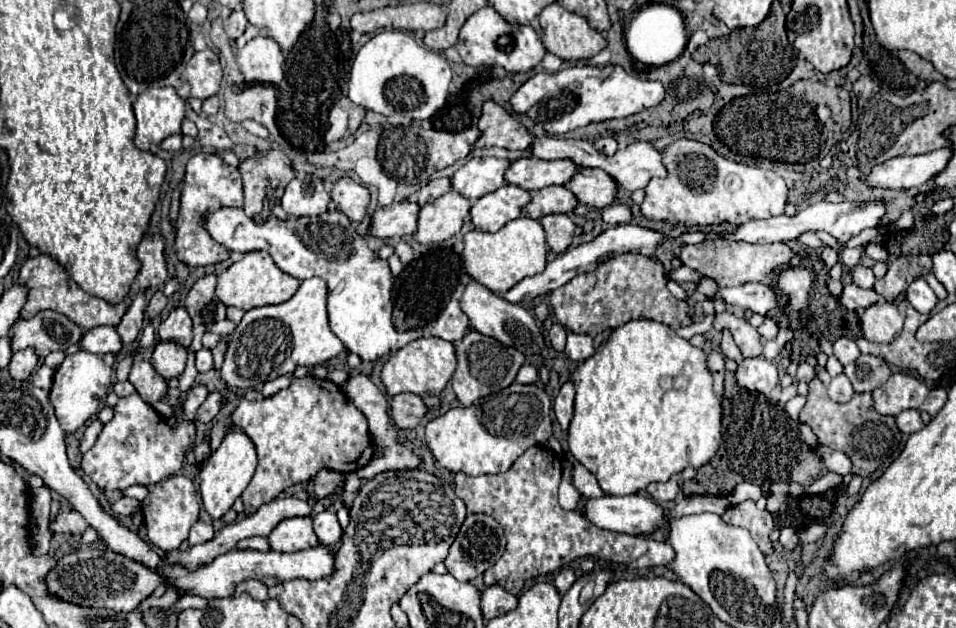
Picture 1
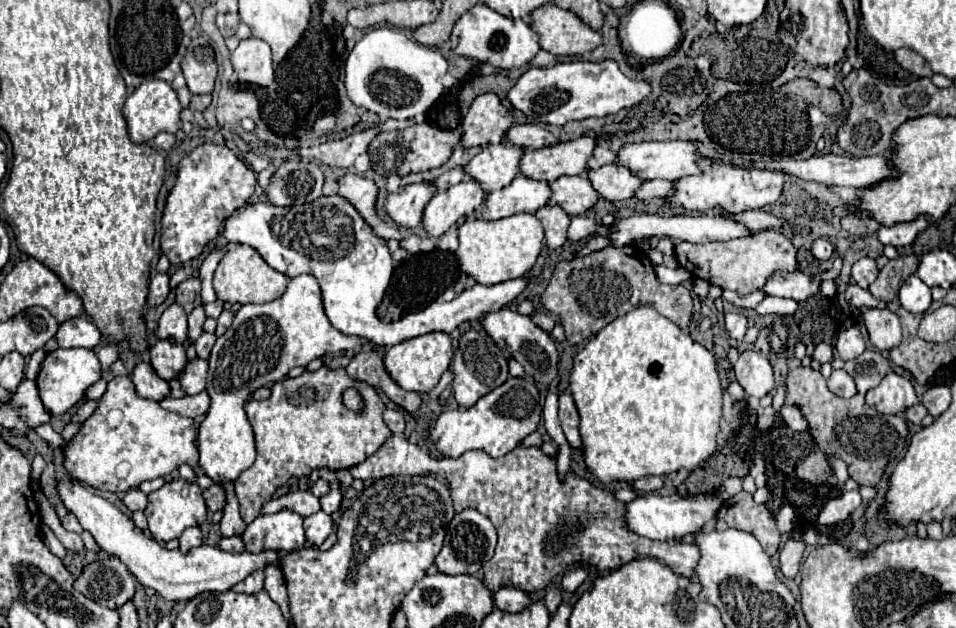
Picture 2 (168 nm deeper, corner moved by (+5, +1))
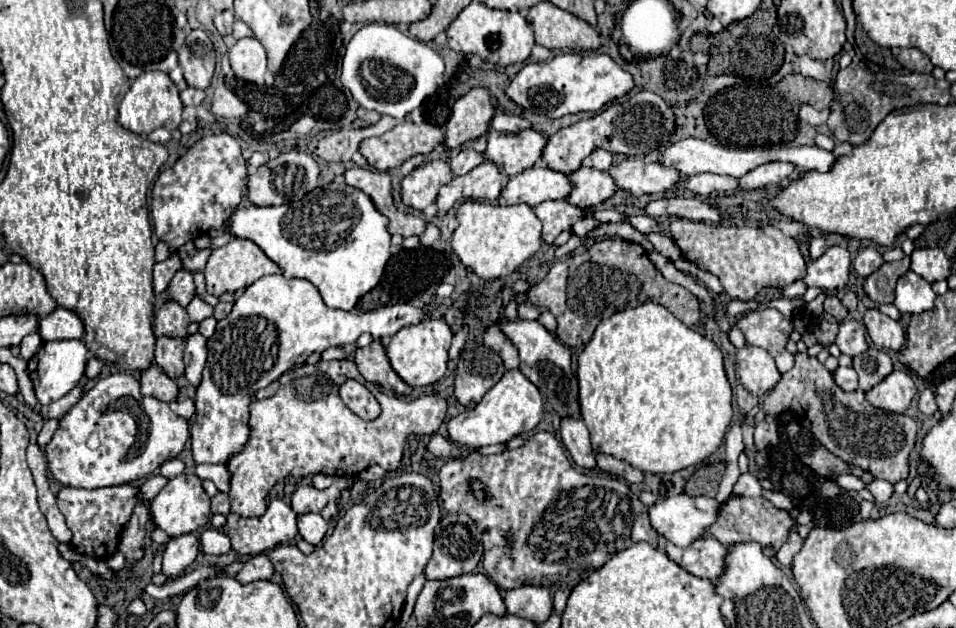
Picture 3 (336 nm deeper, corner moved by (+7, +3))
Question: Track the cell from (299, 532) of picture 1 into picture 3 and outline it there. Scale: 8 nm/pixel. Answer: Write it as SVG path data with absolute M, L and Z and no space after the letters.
M280 499L272 501L262 517L240 517L236 513L230 513L226 519L228 521L226 521L224 531L232 541L232 549L238 555L248 555L248 557L270 551L270 549L274 549L278 545L292 543L294 535L298 533L298 529L296 529L296 513L290 509L290 505L286 505Z

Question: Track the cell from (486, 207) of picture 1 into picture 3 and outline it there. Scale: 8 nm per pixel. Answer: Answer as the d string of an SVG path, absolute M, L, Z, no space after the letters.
M536 165L512 177L500 193L500 201L506 205L526 203L530 207L536 207L548 199L564 199L570 195L570 191L572 181L566 173Z

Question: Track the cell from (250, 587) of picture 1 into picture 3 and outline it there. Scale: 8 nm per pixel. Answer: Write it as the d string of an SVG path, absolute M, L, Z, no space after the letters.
M260 553L260 555L254 555L250 557L244 567L238 571L236 579L240 583L252 583L252 581L258 581L258 579L270 579L274 573L274 567L268 559L266 553Z

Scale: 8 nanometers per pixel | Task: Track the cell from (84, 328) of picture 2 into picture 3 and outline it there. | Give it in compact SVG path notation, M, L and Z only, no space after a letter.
M56 307L50 315L38 321L38 333L44 341L80 339L84 335L84 325L76 313Z

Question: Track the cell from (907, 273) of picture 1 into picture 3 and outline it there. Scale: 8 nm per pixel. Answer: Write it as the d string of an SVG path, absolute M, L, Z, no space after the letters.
M910 257L892 261L892 263L884 263L880 269L876 269L872 275L866 277L864 281L866 295L876 303L892 303L896 281L908 269L910 269Z

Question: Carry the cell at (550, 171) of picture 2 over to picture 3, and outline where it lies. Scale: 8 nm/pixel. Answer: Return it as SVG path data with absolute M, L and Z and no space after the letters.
M638 91L638 93L626 95L624 101L612 103L608 109L598 113L596 117L578 121L554 133L544 147L542 159L554 171L574 173L580 167L582 159L588 157L598 147L610 153L622 153L628 157L648 155L654 151L662 151L668 145L674 131L676 131L676 117L672 107L668 107L666 101L654 91Z

